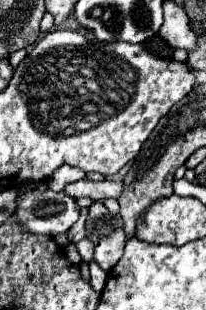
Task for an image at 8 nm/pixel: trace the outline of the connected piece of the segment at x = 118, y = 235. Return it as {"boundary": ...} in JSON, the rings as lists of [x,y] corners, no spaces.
{"boundary":[[[100,201],[90,207],[86,219],[86,237],[94,243],[94,259],[104,271],[110,271],[120,261],[128,241],[122,217],[110,213]]]}

